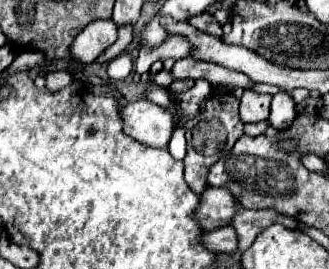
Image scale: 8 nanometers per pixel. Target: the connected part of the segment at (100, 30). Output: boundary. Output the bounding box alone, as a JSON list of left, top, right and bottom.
[72,19,116,63]

